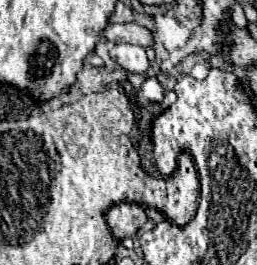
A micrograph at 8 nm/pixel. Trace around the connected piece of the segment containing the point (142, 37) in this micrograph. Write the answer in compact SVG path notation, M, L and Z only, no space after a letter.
M126 23L126 25L108 25L104 29L104 37L114 41L114 43L132 43L132 45L140 45L144 49L154 47L154 35L150 29L140 27L136 23Z

